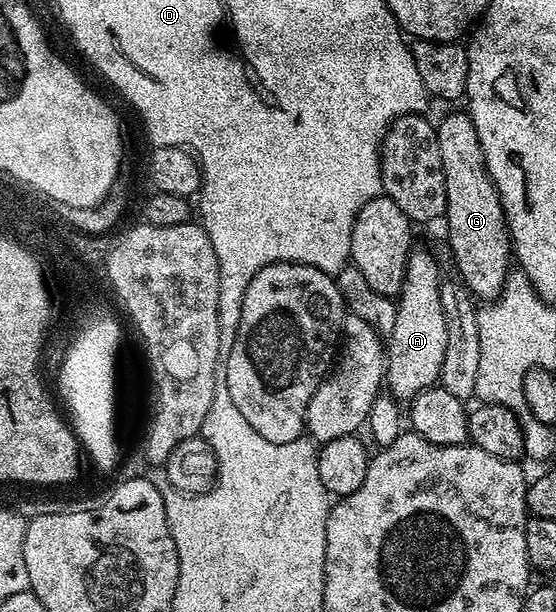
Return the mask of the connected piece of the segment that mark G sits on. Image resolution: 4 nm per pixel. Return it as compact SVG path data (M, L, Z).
M466 112L446 115L435 123L435 128L446 180L444 218L448 222L448 246L452 249L452 262L460 273L459 281L473 299L499 298L514 262L512 237L508 234L508 221L504 219L500 197L484 163L478 132Z

